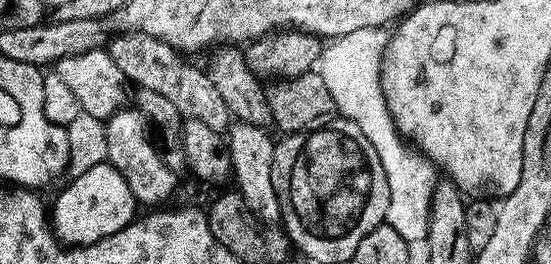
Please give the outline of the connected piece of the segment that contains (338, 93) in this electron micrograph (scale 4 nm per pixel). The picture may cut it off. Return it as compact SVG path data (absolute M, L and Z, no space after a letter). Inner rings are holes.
M371 26L334 39L322 49L319 73L330 89L336 111L357 123L363 136L371 141L371 146L379 154L380 164L387 176L389 194L385 222L395 228L406 242L416 244L428 237L430 208L439 175L436 166L401 137L387 108L382 90L381 64L388 35L384 27Z

